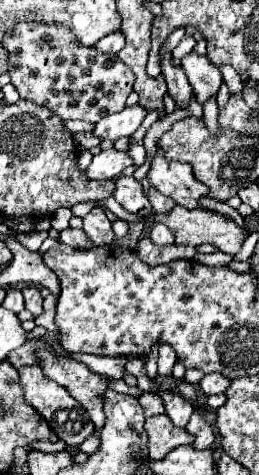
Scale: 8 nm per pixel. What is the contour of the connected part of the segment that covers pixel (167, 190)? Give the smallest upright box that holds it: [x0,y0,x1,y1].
[148,147,208,209]

